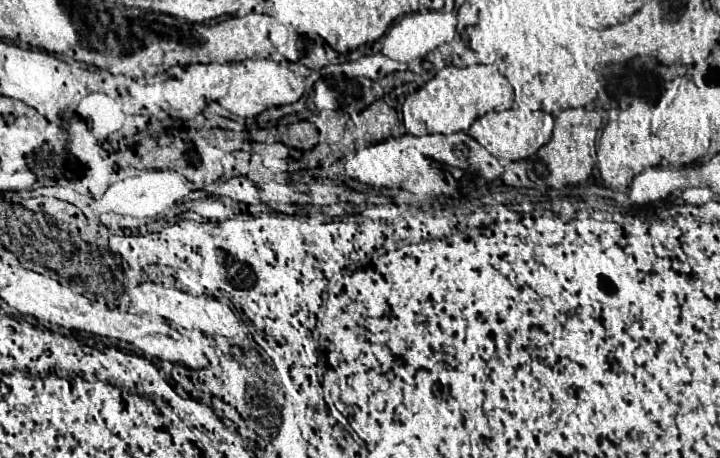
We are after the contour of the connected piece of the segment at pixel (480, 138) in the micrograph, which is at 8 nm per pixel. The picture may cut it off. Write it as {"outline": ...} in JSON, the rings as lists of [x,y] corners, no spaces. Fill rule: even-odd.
{"outline":[[[490,110],[484,116],[476,118],[468,130],[468,134],[492,156],[502,160],[522,160],[536,154],[554,132],[554,116],[542,110]]]}

